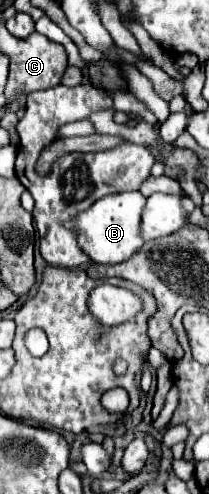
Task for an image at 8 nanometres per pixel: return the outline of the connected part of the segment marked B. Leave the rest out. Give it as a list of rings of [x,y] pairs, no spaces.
[[[121,192],[113,196],[103,196],[91,208],[75,216],[67,222],[67,228],[75,232],[79,248],[91,258],[95,264],[117,264],[127,260],[139,246],[143,246],[143,238],[139,238],[139,218],[145,206],[145,196],[141,192]]]

